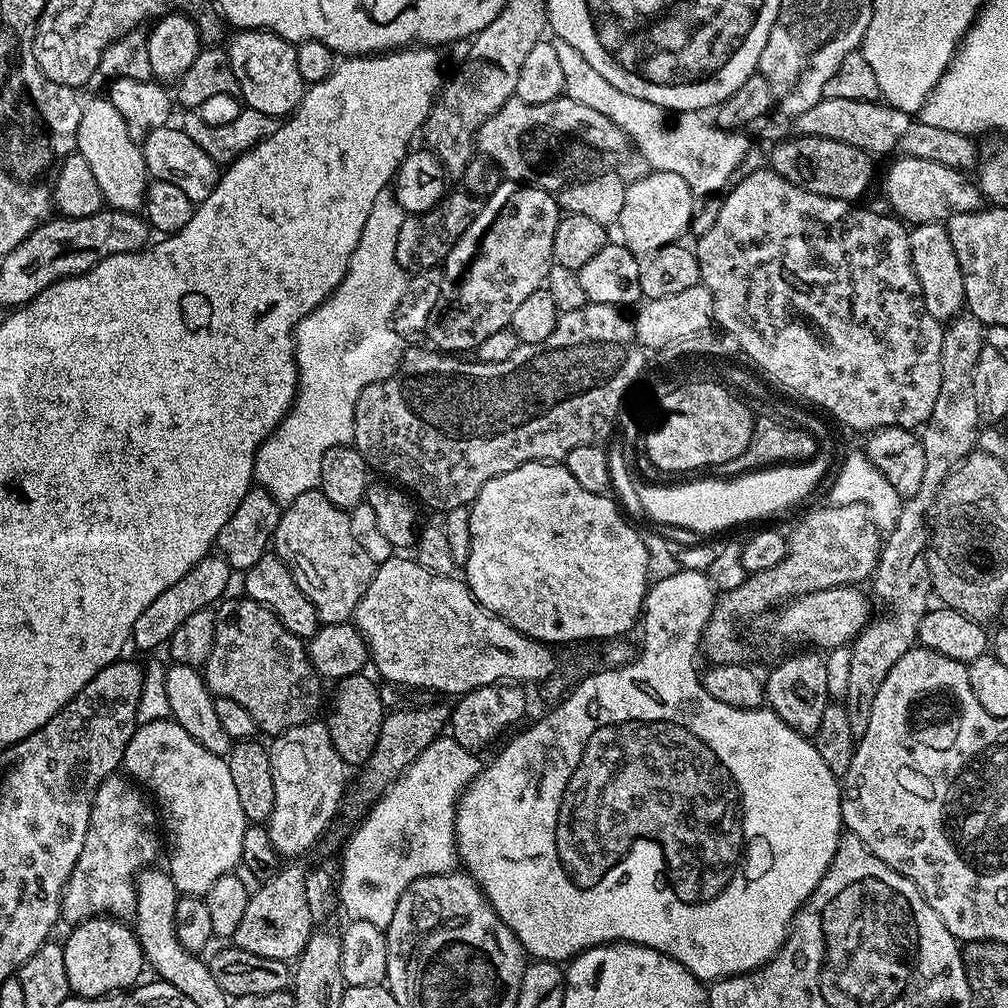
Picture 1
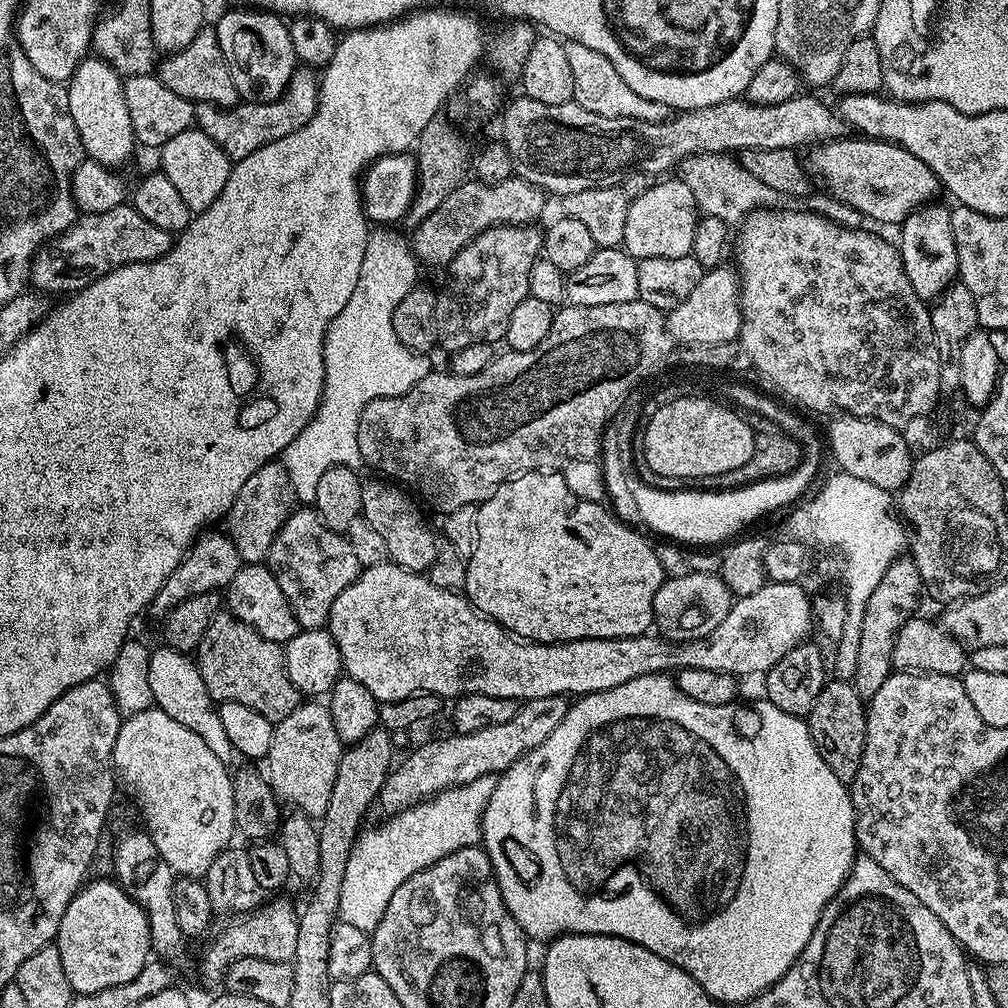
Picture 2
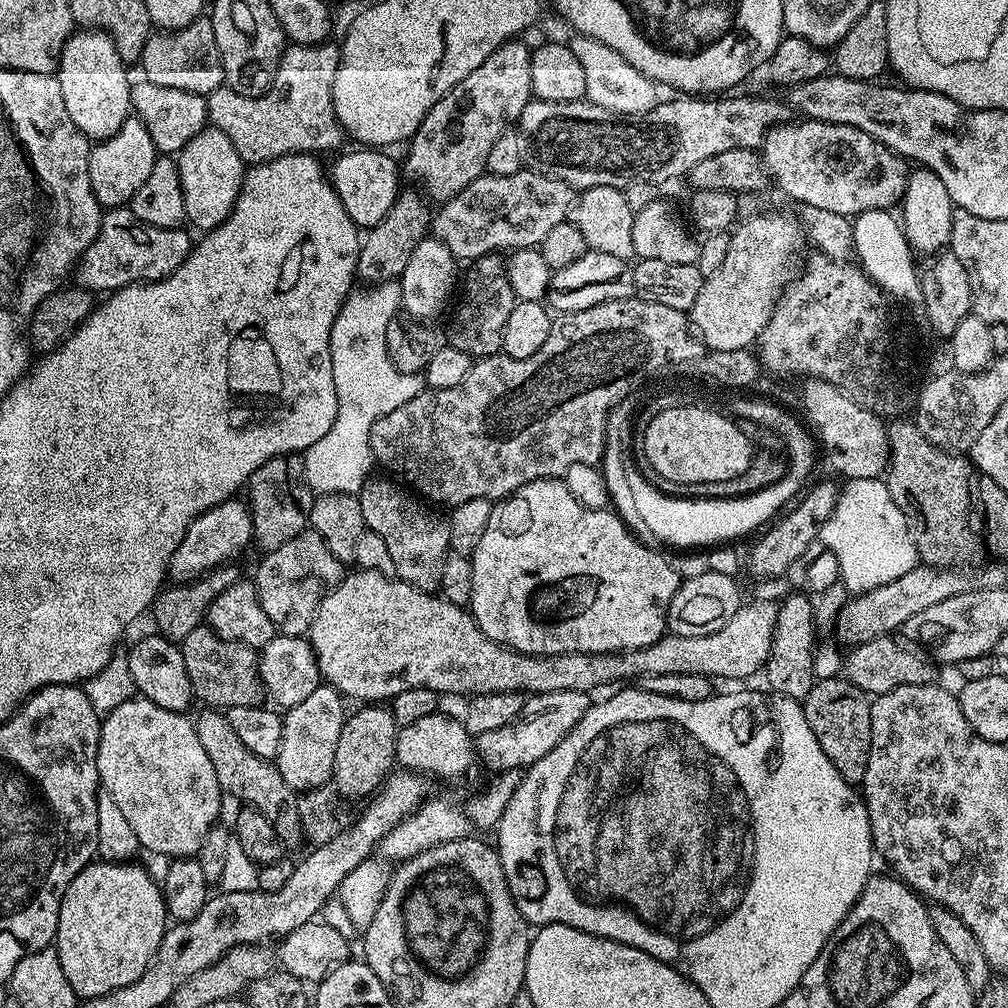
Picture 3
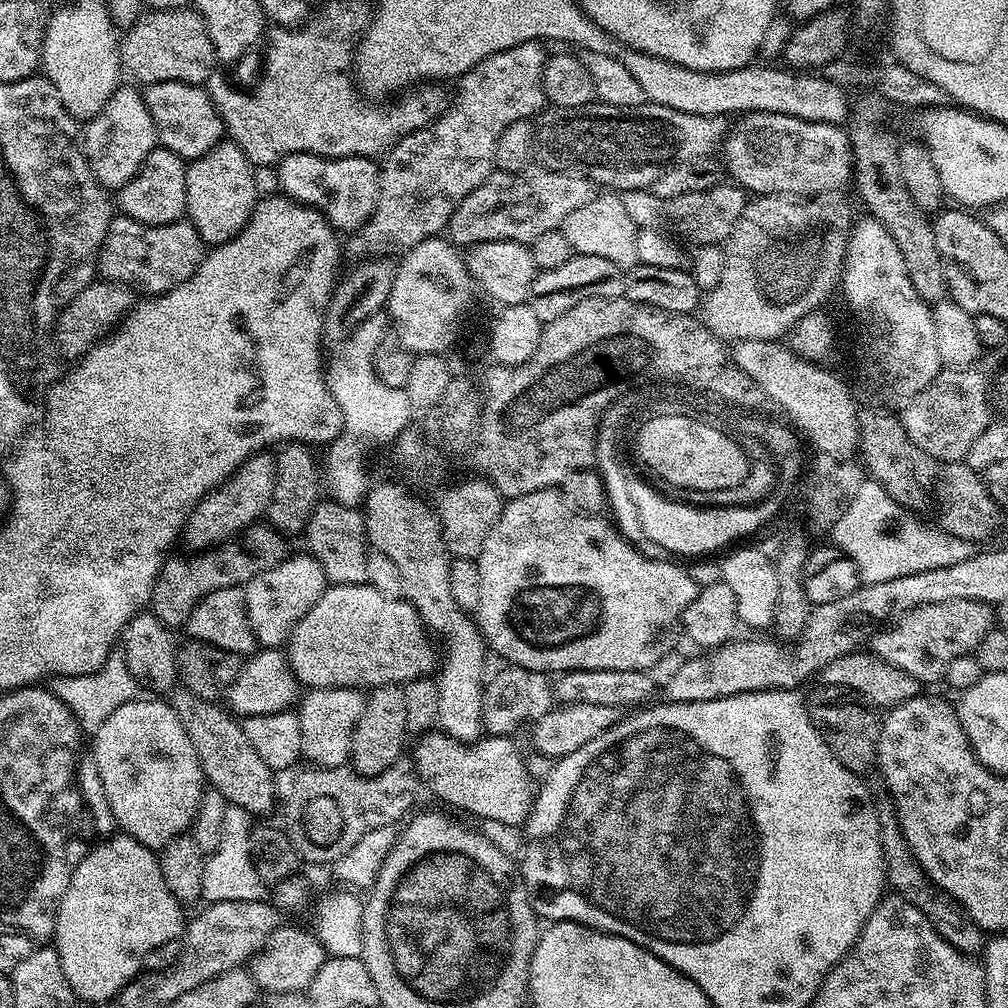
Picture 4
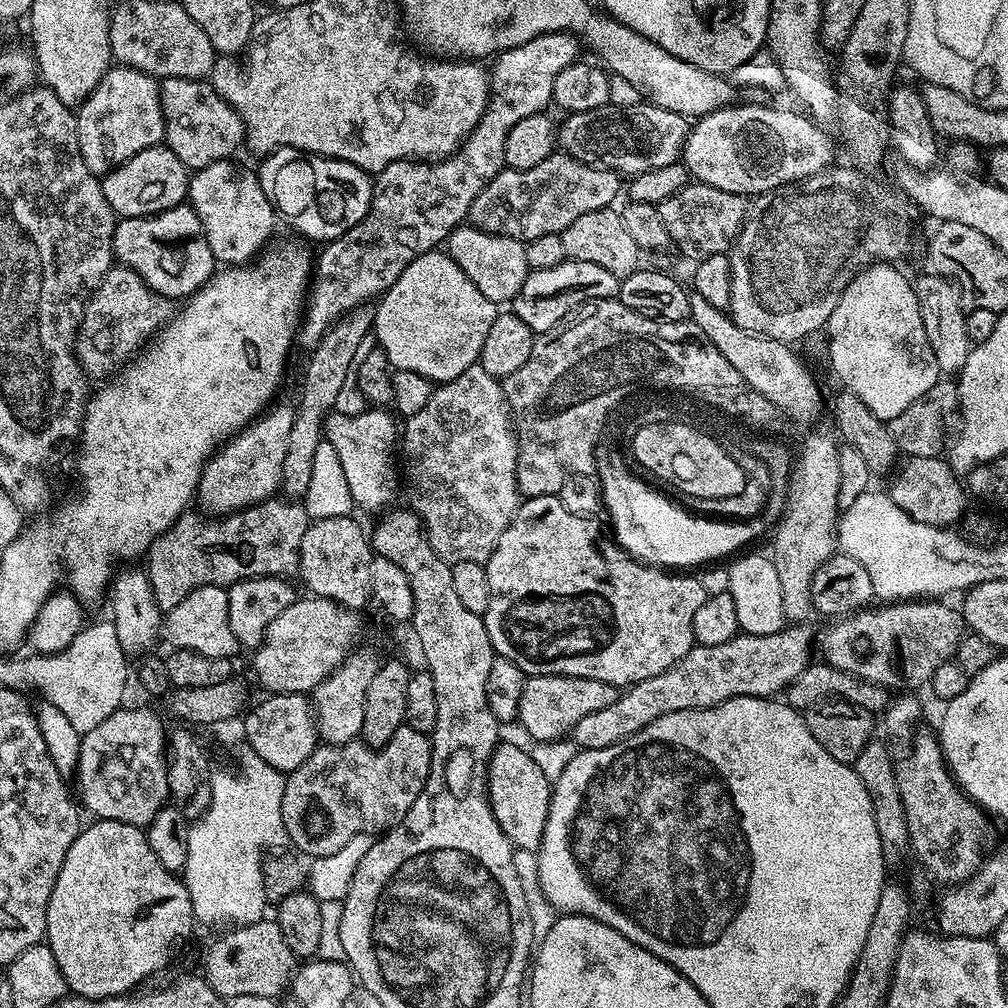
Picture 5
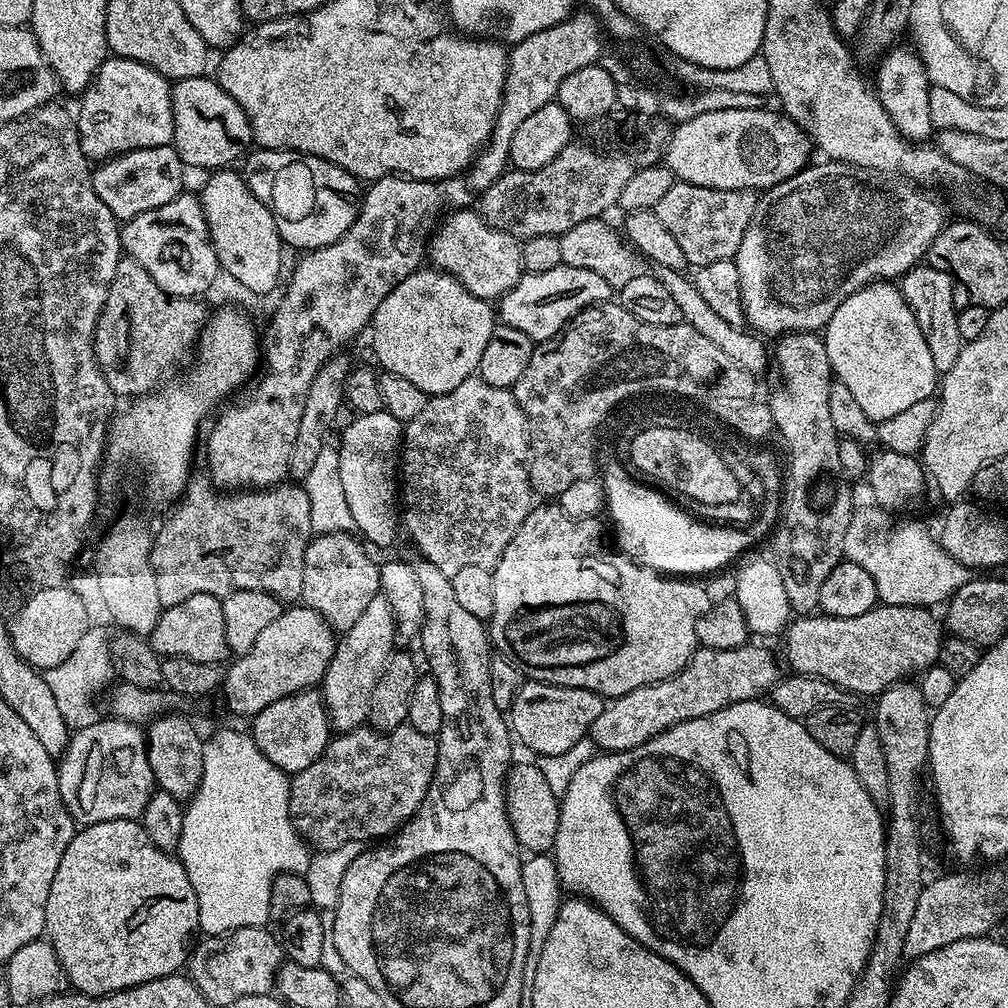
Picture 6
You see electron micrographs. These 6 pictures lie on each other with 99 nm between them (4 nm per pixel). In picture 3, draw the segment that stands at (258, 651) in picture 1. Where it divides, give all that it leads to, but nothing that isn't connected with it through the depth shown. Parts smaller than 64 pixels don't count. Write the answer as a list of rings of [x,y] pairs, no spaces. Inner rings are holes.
[[[201,626],[190,630],[186,638],[179,641],[182,662],[186,662],[186,674],[190,674],[192,694],[201,705],[209,709],[227,710],[234,706],[257,707],[266,693],[260,683],[260,662],[257,649],[242,642],[223,640],[212,628]]]

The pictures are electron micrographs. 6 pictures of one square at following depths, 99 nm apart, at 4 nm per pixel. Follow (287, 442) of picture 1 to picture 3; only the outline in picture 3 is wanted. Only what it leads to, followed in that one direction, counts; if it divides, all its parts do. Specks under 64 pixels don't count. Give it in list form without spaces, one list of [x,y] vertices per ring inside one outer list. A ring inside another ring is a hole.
[[[385,280],[382,284],[373,284],[363,289],[365,292],[353,291],[345,300],[338,318],[334,318],[334,326],[330,334],[330,354],[332,355],[332,365],[334,366],[334,390],[338,394],[338,414],[334,418],[334,426],[330,426],[330,430],[326,430],[326,438],[318,438],[318,442],[314,442],[314,446],[305,448],[302,453],[304,459],[304,476],[302,480],[309,489],[313,488],[313,493],[325,496],[331,492],[351,492],[353,494],[359,493],[360,488],[373,475],[374,461],[372,458],[372,451],[370,450],[370,430],[374,426],[374,422],[378,417],[390,414],[390,410],[398,410],[398,406],[402,406],[406,402],[410,402],[410,398],[414,398],[419,392],[425,391],[426,385],[424,377],[418,372],[403,372],[398,370],[390,358],[386,350],[386,326],[390,326],[390,322],[401,311],[402,305],[400,303],[400,286],[396,280]]]

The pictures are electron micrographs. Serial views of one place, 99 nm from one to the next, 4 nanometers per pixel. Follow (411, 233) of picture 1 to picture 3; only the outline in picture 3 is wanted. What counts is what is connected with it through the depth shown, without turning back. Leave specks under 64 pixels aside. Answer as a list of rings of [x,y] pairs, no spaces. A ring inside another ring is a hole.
[[[531,170],[518,174],[493,176],[485,174],[474,178],[466,190],[454,194],[435,209],[430,220],[431,235],[457,262],[471,262],[499,253],[499,248],[515,250],[535,248],[554,230],[565,223],[574,203],[574,190],[558,178],[543,176]]]

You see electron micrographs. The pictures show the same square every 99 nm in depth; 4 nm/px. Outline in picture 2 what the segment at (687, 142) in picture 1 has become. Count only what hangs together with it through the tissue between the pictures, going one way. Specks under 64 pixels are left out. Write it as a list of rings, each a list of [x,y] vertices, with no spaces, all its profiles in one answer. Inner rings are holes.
[[[564,40],[563,46],[574,82],[572,100],[582,106],[582,110],[590,110],[590,114],[602,114],[602,118],[634,118],[646,122],[669,119],[670,109],[665,104],[642,98],[642,94],[630,90],[630,86],[622,82],[622,76],[618,70],[614,70],[614,66],[610,66],[605,56],[590,50],[588,46],[582,46],[582,42]],[[703,152],[686,157],[678,165],[678,176],[690,186],[690,194],[694,194],[696,207],[703,215],[722,218],[722,222],[730,226],[739,225],[753,208],[772,206],[778,200],[777,192],[723,152]]]

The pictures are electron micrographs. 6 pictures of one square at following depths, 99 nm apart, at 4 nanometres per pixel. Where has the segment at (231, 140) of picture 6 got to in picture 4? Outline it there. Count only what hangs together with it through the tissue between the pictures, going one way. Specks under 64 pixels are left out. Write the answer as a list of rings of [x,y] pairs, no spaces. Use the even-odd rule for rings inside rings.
[[[154,82],[142,88],[144,105],[154,118],[154,130],[159,147],[178,154],[185,162],[202,158],[216,144],[225,139],[224,123],[201,85],[186,82]]]

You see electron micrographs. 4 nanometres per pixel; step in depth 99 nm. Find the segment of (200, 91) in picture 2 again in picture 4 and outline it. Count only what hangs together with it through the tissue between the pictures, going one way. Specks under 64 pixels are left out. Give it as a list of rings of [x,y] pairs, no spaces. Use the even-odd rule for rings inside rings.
[[[191,7],[145,11],[119,41],[123,71],[141,85],[154,82],[186,82],[203,85],[217,71],[216,51],[206,34],[199,12]]]

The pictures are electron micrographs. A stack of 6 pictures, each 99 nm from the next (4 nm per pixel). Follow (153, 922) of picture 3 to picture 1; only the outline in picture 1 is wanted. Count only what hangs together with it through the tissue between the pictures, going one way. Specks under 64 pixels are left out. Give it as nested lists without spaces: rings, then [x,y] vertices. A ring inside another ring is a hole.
[[[107,914],[94,916],[90,920],[84,920],[81,924],[75,925],[71,929],[72,933],[66,938],[63,937],[66,982],[71,995],[85,996],[86,998],[105,996],[111,992],[131,989],[141,979],[139,976],[146,972],[144,951],[140,949],[140,940],[135,931],[129,925],[127,928],[124,924],[127,923],[123,919],[113,918]]]

